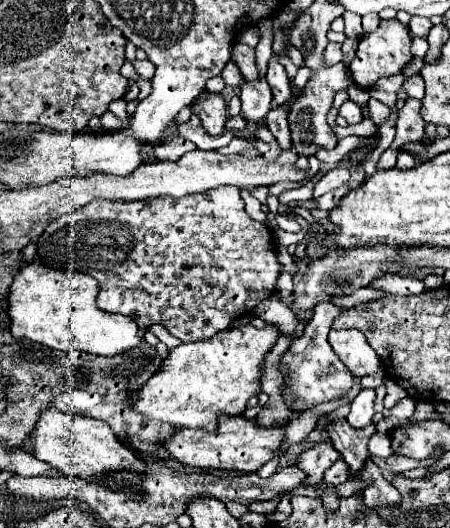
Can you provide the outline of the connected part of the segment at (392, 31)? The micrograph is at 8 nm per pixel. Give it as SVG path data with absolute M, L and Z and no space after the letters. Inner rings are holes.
M390 19L390 21L380 21L378 29L374 33L366 33L362 35L360 39L360 45L356 49L356 57L354 61L350 63L350 73L352 73L352 79L358 87L362 89L370 89L380 77L390 77L390 75L396 75L404 69L404 65L412 59L412 53L410 53L410 43L412 43L412 37L410 37L410 31L406 25L402 25L398 19Z

